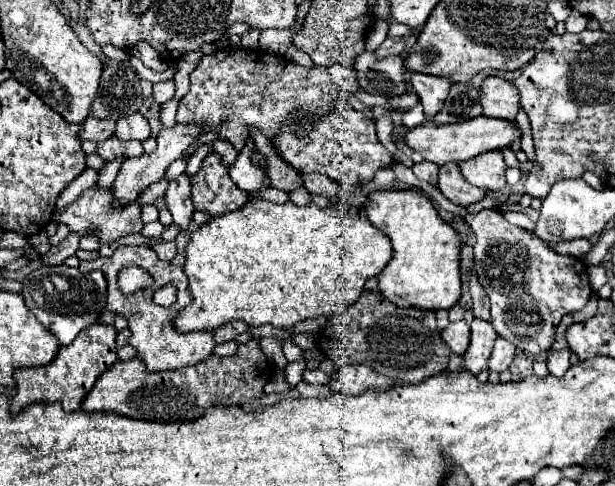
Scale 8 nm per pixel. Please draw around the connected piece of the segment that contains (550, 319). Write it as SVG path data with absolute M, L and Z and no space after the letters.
M396 163L392 171L396 173L398 181L426 193L444 211L466 219L470 229L476 233L474 271L490 299L492 325L496 333L514 343L526 355L538 355L548 351L554 343L560 319L572 311L582 309L592 295L586 265L576 257L556 253L548 247L546 241L538 239L534 231L510 225L498 209L484 209L476 215L470 215L464 207L450 203L438 191L438 187L414 177L410 167Z

